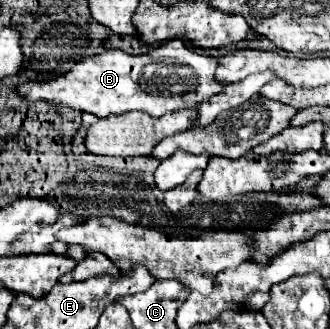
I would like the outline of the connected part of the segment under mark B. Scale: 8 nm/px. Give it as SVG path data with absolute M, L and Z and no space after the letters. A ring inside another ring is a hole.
M106 51L102 55L84 57L80 63L76 63L68 73L62 73L60 77L54 77L44 83L24 83L18 87L20 95L26 97L30 103L44 99L48 103L54 103L58 107L66 105L76 111L94 113L98 117L108 115L120 115L126 111L146 111L150 115L162 115L172 109L172 97L152 97L140 87L140 75L144 67L142 55L128 55L124 51ZM160 107L160 109L158 109ZM156 109L156 111L154 111Z

